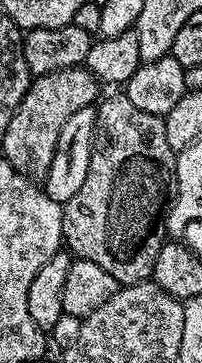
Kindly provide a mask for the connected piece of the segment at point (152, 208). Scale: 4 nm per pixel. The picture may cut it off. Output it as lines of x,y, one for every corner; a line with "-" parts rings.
124,94
107,97
102,104
96,105
96,109
97,129
93,131
87,178
79,194
75,194
75,198
63,206
63,244
76,259
90,260
95,262
95,266
103,266
103,270
116,273
117,266
148,236
157,219
160,216
162,219
175,184
177,158
167,142
164,119
139,110
139,106
135,106
135,102
128,100

